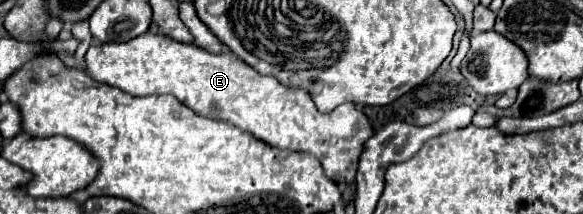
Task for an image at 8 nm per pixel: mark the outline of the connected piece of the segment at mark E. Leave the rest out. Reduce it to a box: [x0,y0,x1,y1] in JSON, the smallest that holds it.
[85,32,373,186]

